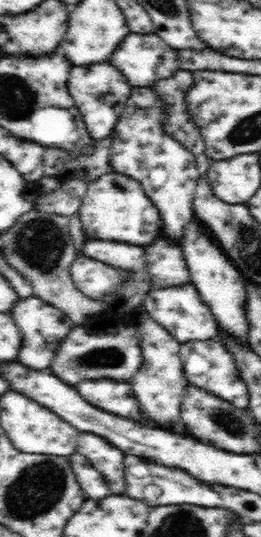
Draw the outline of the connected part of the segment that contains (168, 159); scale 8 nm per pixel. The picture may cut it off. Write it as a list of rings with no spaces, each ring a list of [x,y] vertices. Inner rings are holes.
[[[133,88],[132,96],[125,104],[126,110],[113,129],[114,142],[110,156],[112,167],[116,173],[129,176],[142,185],[148,198],[159,210],[163,227],[159,230],[159,236],[180,245],[185,228],[192,220],[194,192],[198,179],[202,176],[196,166],[199,160],[164,133],[163,121],[166,116],[161,114],[163,104],[151,88]]]

